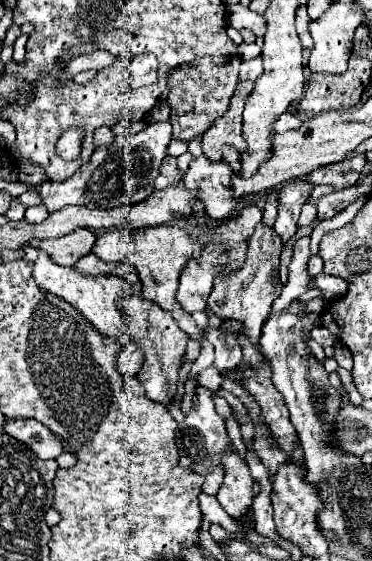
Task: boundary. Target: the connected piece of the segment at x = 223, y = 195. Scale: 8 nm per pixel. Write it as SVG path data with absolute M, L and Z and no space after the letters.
M199 156L191 162L183 182L189 190L199 192L207 214L221 222L229 220L241 208L241 200L231 192L231 176L233 168L225 160L209 162L205 156Z

